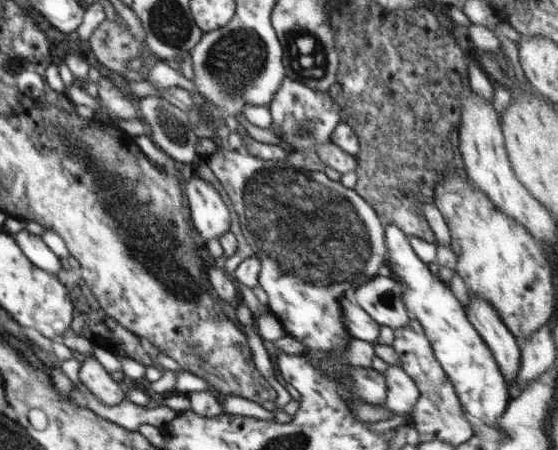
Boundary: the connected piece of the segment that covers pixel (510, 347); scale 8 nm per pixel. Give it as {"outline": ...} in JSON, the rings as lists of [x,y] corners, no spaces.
{"outline":[[[470,292],[469,296],[467,319],[489,346],[505,381],[514,383],[521,365],[521,347],[516,337],[482,297],[474,297]]]}

